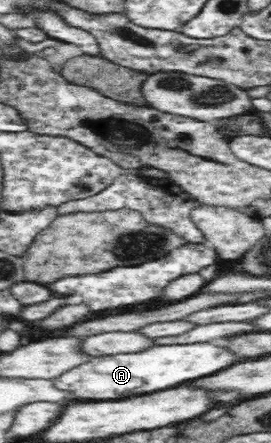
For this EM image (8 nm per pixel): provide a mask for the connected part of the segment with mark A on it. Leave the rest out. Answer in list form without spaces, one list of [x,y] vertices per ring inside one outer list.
[[[194,343],[194,345],[160,345],[150,347],[138,353],[120,353],[120,355],[104,355],[94,357],[78,367],[62,373],[52,384],[60,391],[68,391],[76,399],[122,399],[132,395],[146,395],[162,389],[176,387],[180,383],[212,375],[228,365],[236,363],[236,359],[224,349],[210,343]]]

